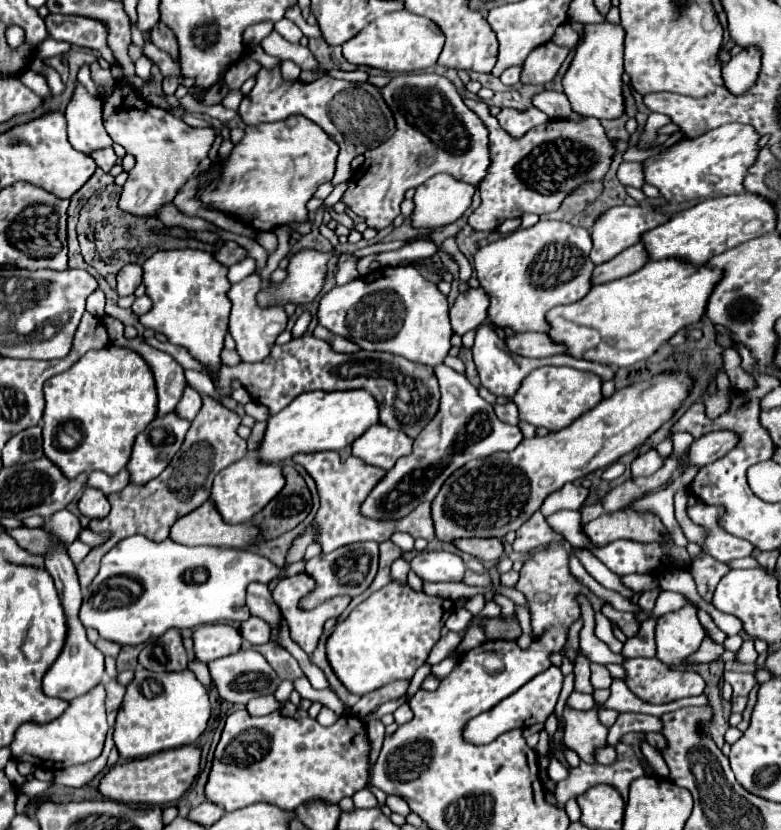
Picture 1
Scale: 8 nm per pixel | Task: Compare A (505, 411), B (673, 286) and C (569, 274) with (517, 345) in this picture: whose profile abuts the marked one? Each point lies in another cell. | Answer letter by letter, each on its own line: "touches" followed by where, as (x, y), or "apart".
A: apart
B: touches (557, 341)
C: touches (532, 331)

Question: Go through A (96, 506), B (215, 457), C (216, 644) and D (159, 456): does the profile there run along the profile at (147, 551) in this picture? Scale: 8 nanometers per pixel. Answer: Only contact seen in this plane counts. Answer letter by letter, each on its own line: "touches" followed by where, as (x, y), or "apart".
A: apart
B: touches (116, 544)
C: touches (215, 623)
D: apart

